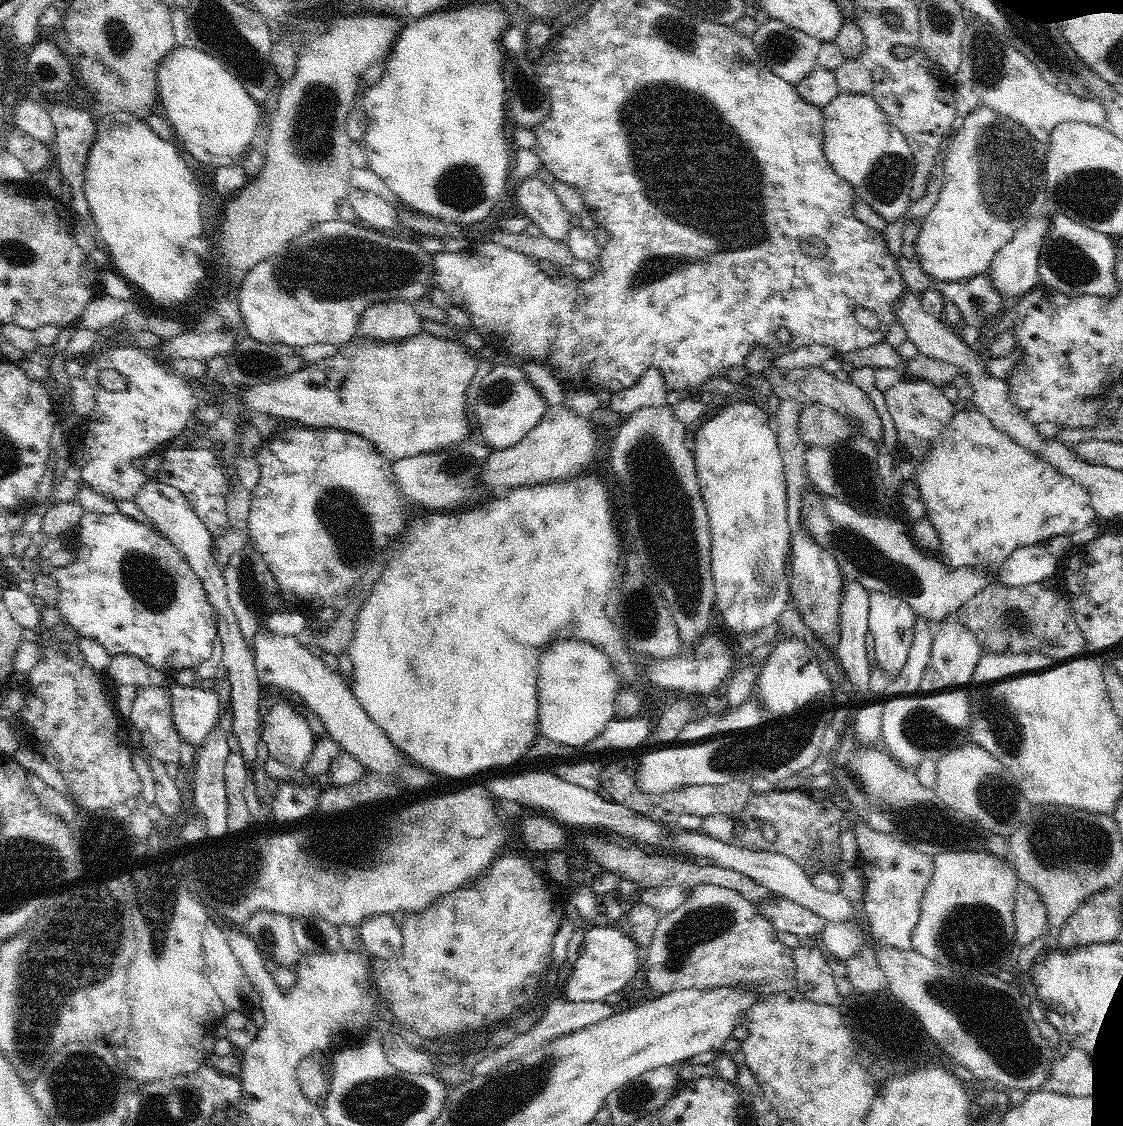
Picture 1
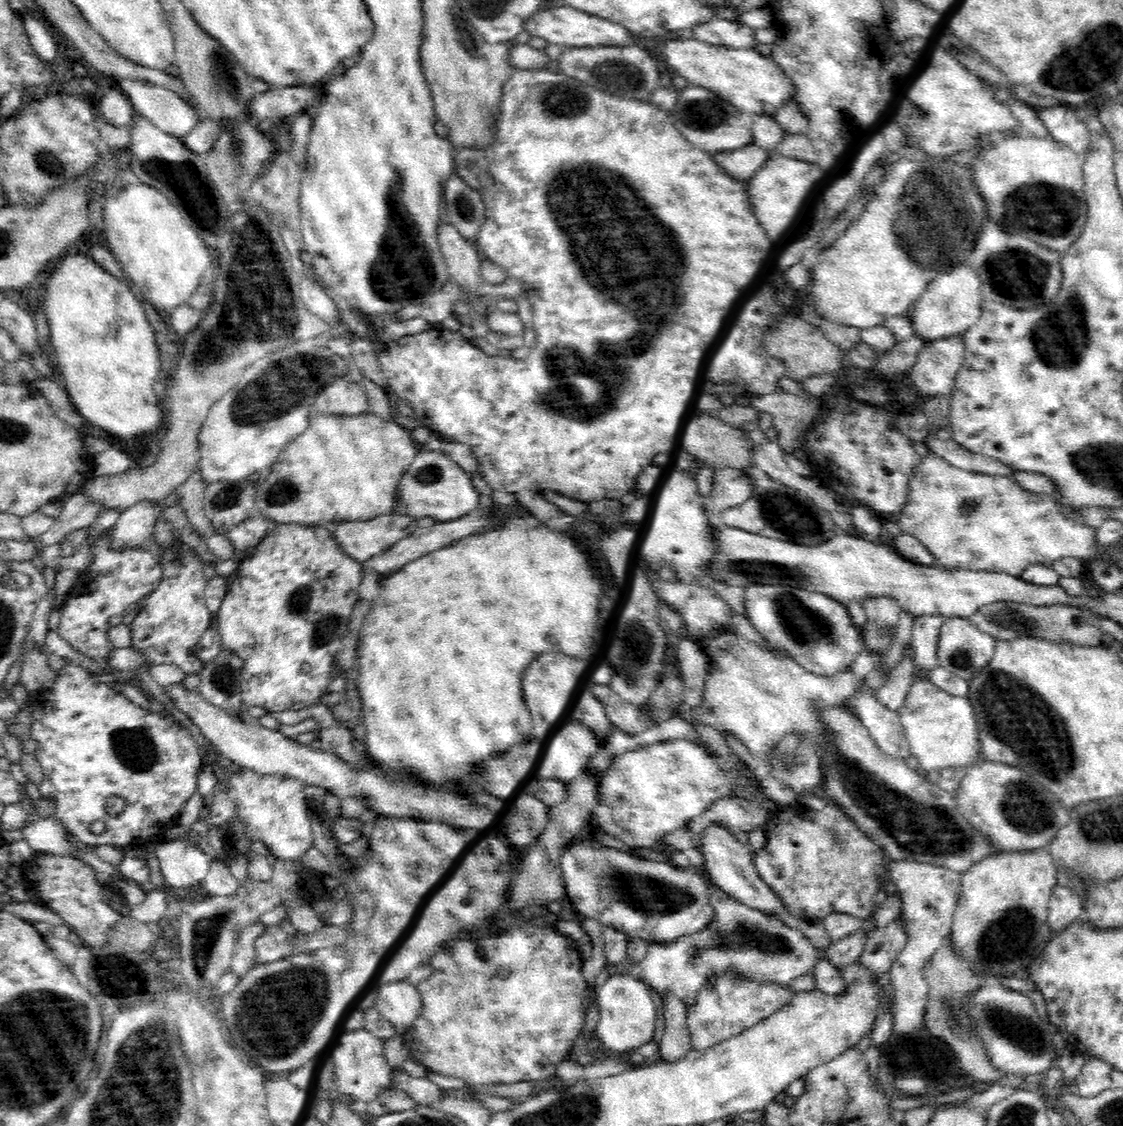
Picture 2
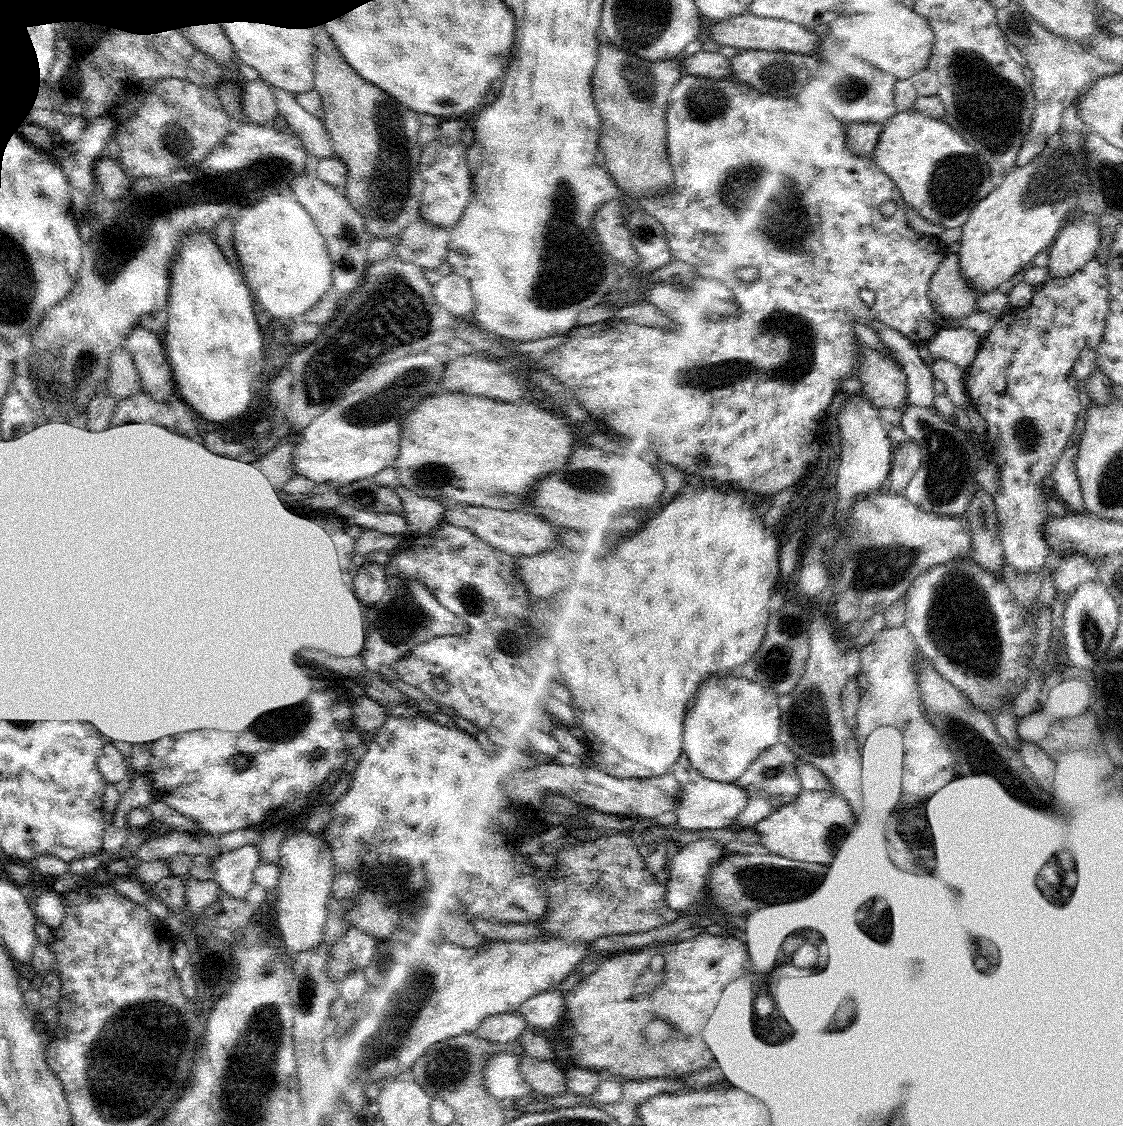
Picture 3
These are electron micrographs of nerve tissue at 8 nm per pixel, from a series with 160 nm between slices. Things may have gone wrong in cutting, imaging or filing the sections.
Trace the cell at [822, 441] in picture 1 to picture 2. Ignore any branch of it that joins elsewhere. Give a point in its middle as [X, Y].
[734, 484]

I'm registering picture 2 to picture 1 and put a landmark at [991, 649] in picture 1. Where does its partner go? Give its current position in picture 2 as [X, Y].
[1017, 658]

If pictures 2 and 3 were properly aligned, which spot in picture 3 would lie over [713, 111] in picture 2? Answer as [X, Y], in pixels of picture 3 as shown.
[859, 77]

